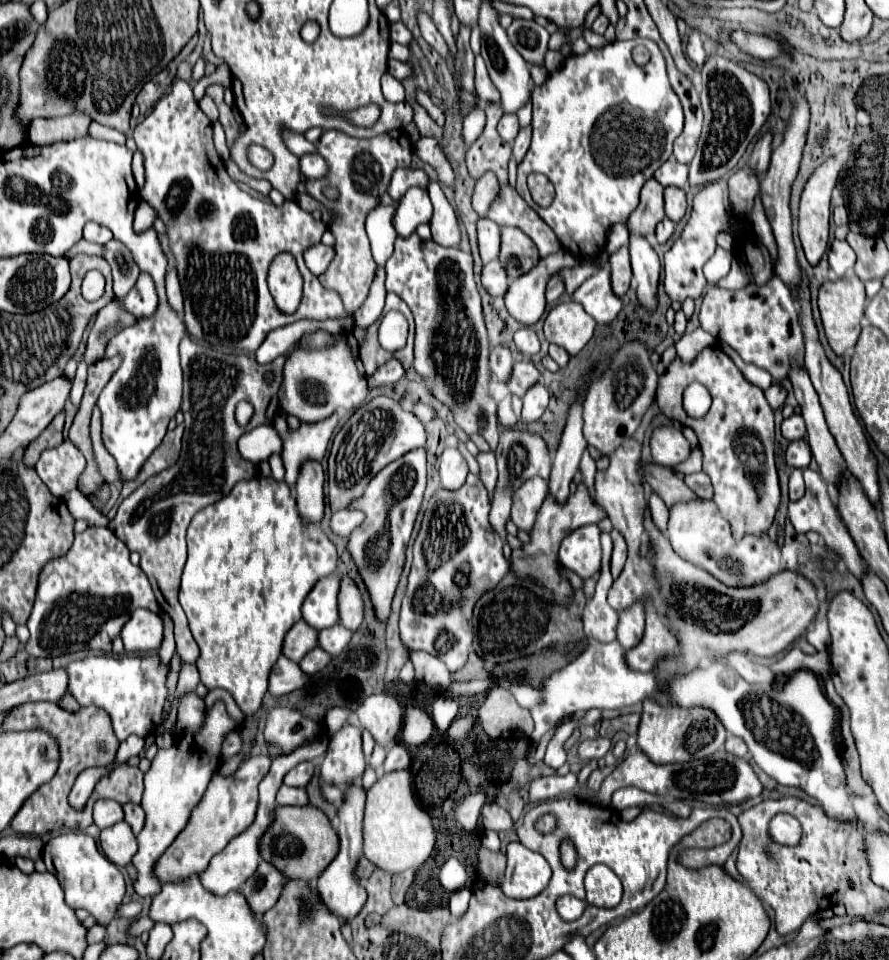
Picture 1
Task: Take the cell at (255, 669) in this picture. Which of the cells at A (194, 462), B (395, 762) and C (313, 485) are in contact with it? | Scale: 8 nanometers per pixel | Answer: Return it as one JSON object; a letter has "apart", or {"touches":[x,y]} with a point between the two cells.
{"A":{"touches":[186,559]},"B":"apart","C":{"touches":[298,512]}}

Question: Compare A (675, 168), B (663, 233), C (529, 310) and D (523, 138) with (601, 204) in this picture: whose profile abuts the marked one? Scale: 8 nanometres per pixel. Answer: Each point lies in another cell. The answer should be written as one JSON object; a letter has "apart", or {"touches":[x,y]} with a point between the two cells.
{"A":{"touches":[660,166]},"B":"apart","C":{"touches":[570,253]},"D":{"touches":[529,144]}}

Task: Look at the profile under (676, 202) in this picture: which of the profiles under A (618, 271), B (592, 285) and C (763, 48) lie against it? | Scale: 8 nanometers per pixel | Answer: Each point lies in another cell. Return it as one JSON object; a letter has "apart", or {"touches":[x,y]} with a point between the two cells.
{"A":"apart","B":"apart","C":"apart"}

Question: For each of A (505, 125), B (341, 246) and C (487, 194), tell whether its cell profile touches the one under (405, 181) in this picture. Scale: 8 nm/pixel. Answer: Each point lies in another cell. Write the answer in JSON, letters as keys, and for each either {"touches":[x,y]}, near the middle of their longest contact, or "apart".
{"A":"apart","B":{"touches":[392,175]},"C":"apart"}

